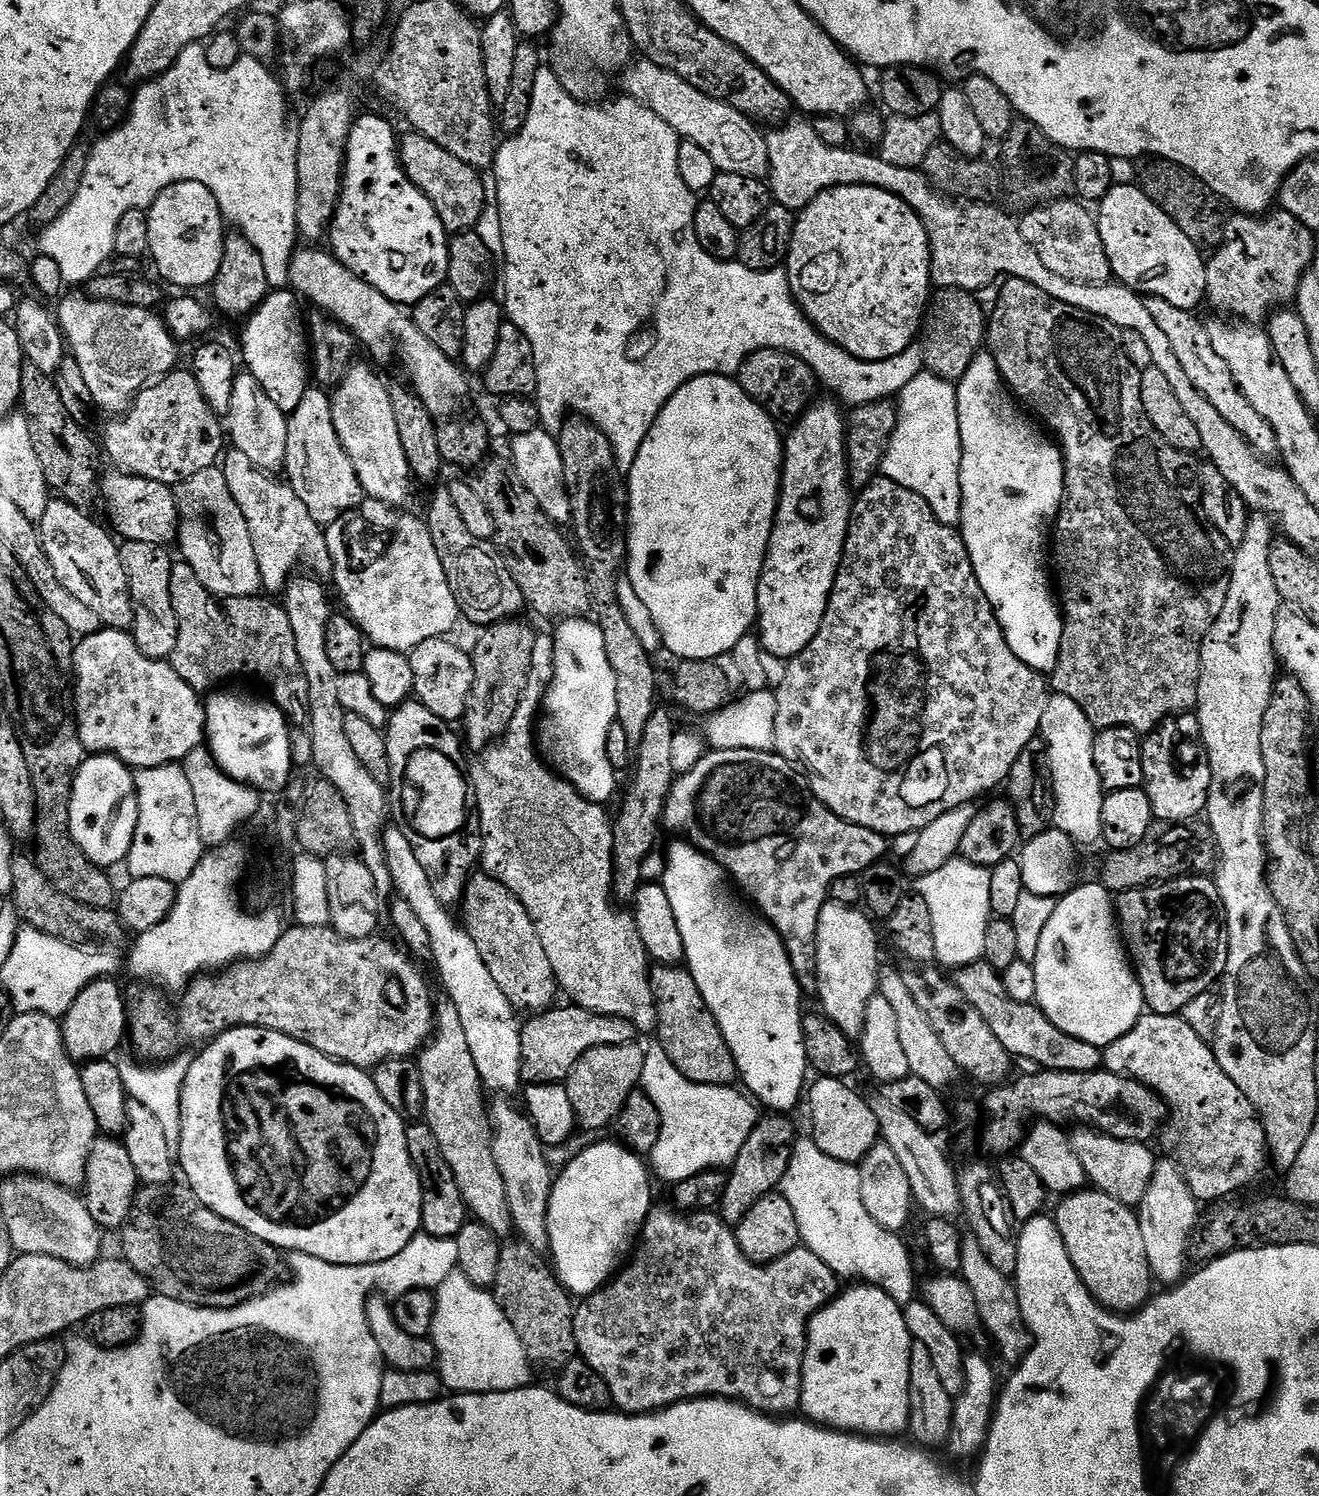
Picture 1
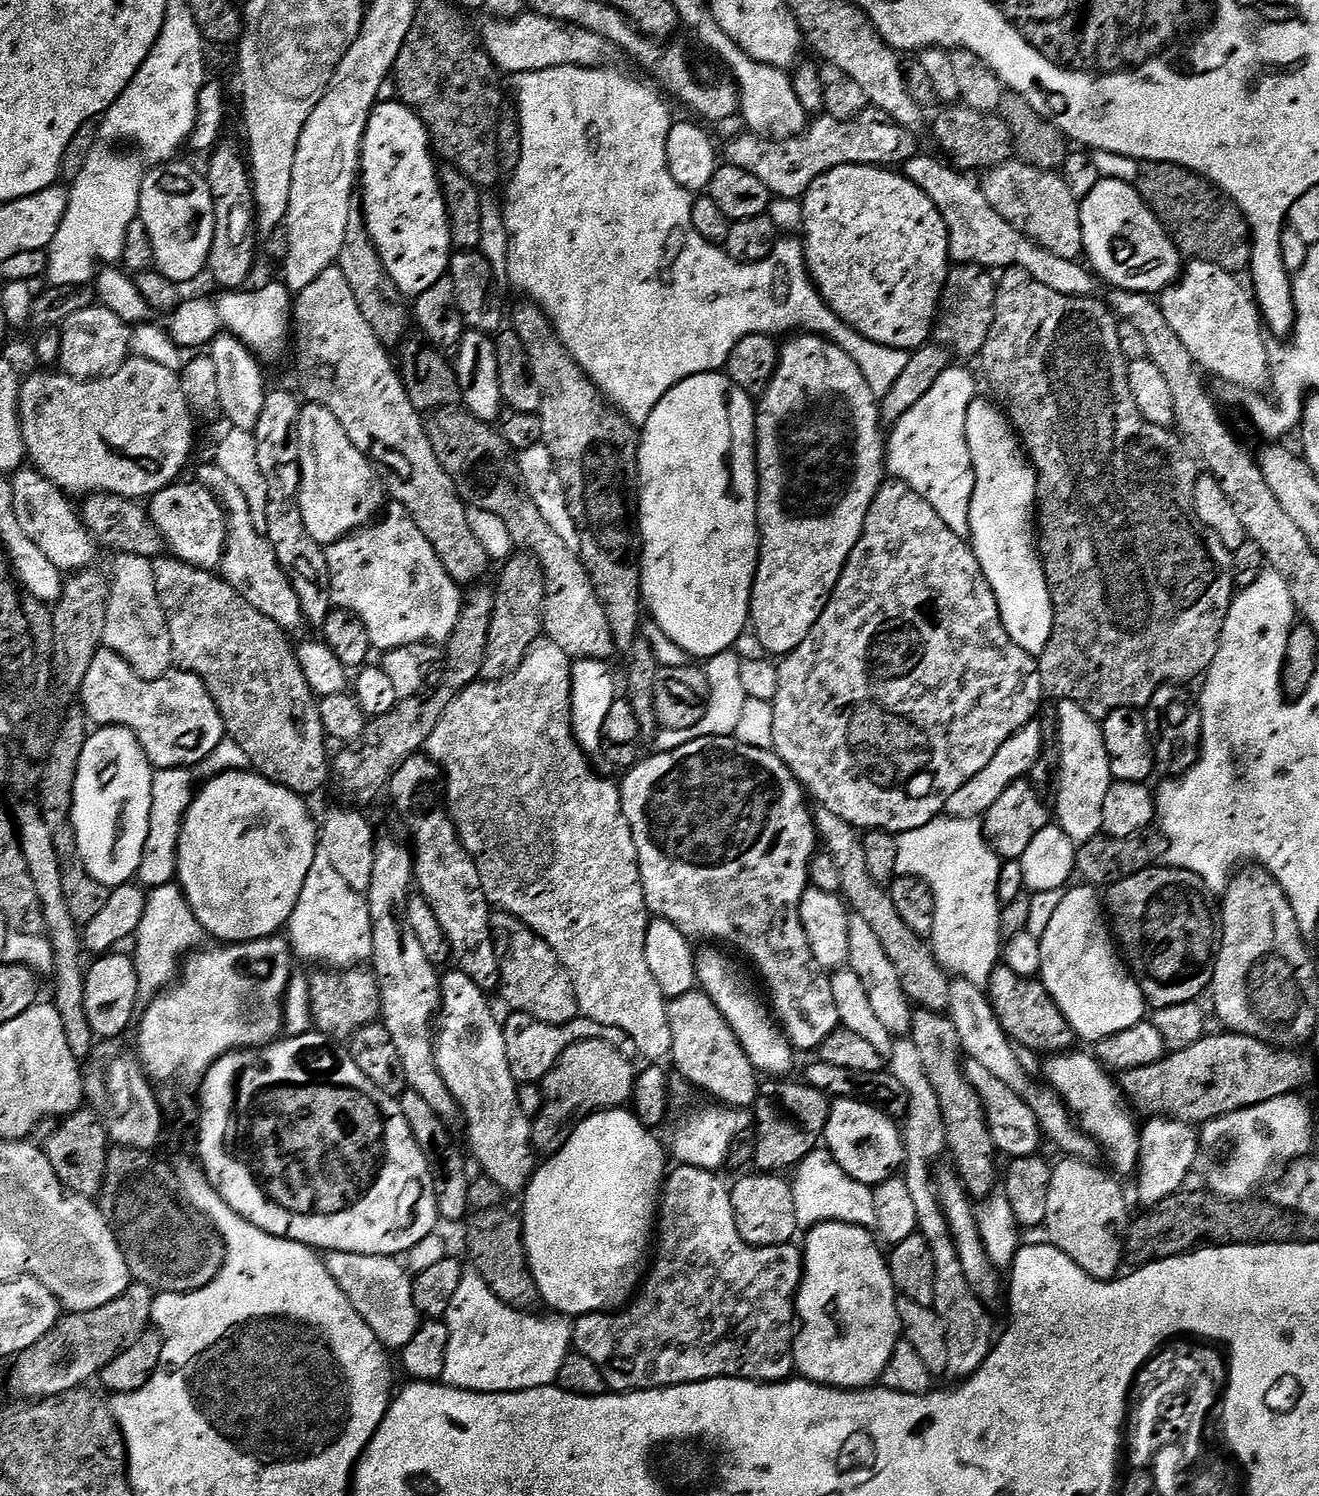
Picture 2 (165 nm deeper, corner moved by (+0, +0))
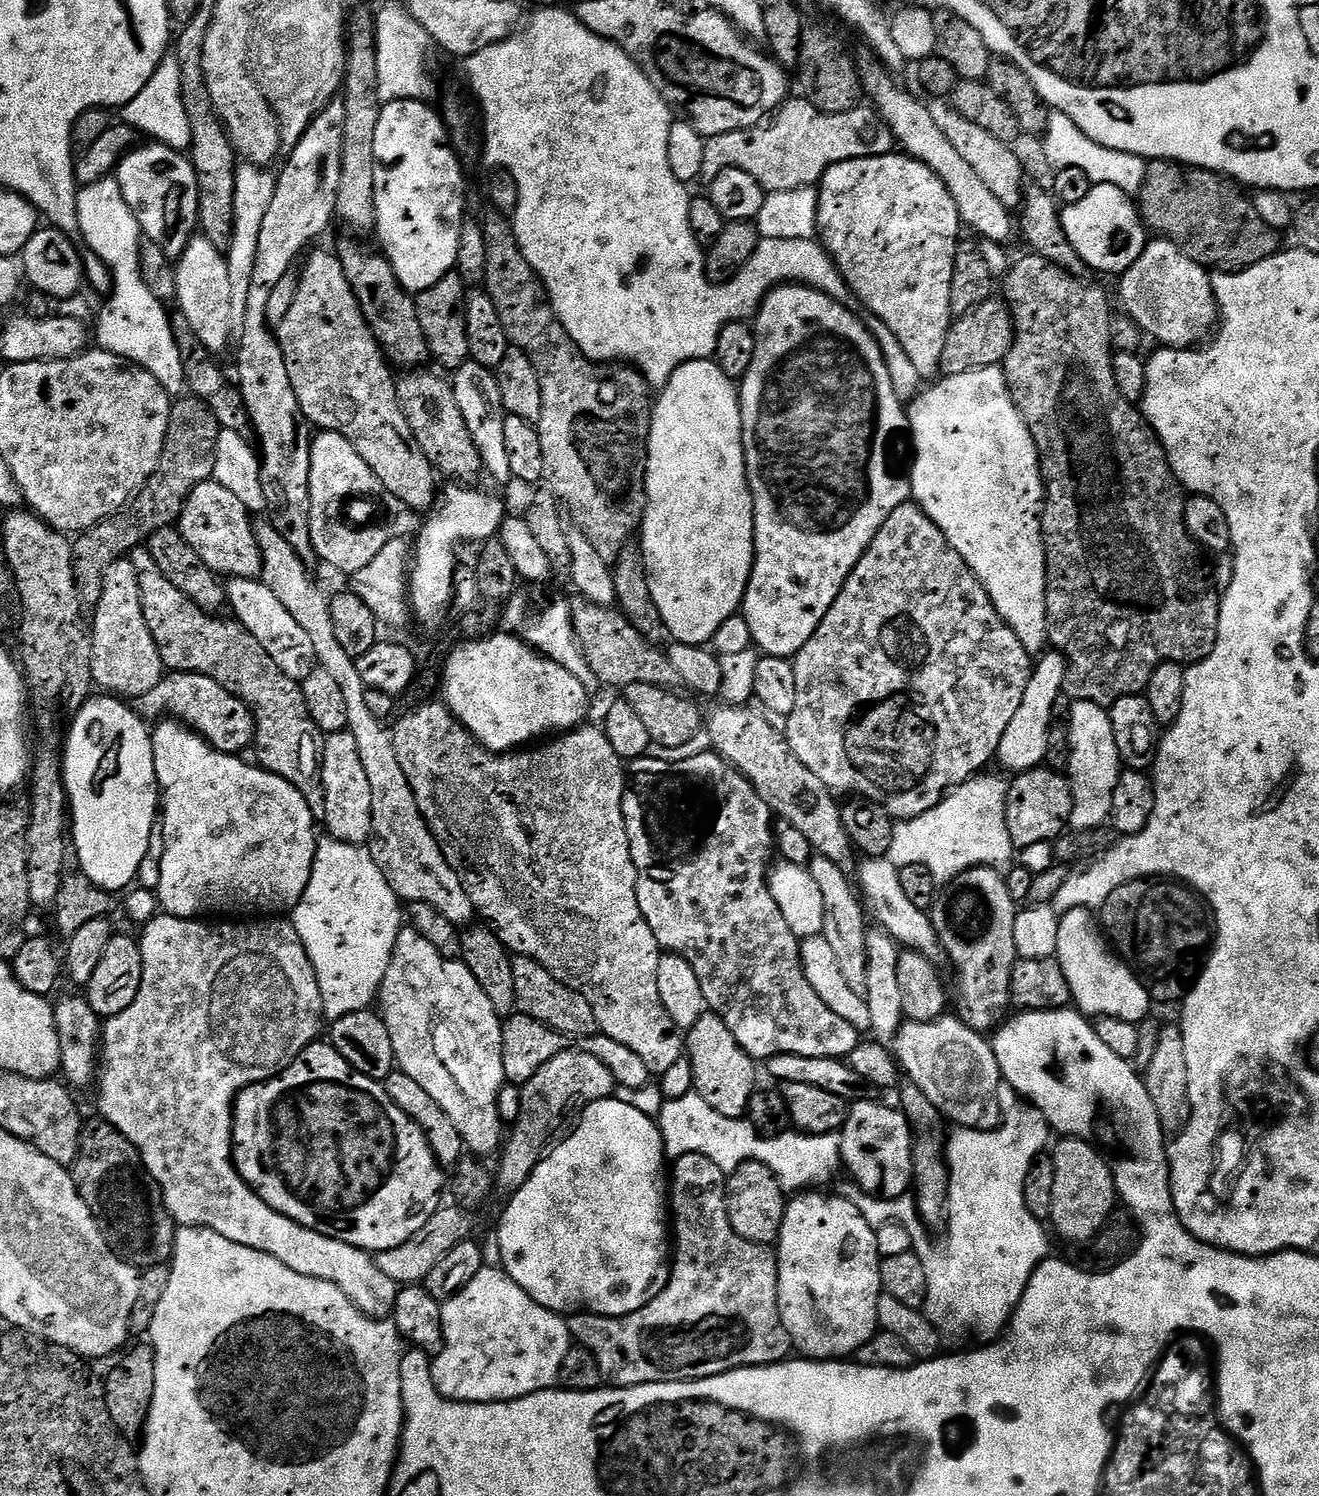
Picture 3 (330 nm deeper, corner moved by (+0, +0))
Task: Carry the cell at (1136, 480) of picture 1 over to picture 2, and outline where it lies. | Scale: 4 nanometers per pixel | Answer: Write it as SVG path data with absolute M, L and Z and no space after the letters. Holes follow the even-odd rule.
M1010 268L1003 273L1004 277L999 277L996 286L996 313L994 314L994 322L990 326L990 338L986 338L986 346L980 351L978 363L984 367L984 376L988 379L988 384L992 387L991 395L994 397L995 403L999 405L1005 416L1008 417L1008 423L1012 425L1017 436L1020 437L1020 443L1032 465L1036 469L1036 514L1038 517L1038 555L1040 562L1044 566L1046 574L1046 582L1050 590L1050 598L1054 606L1054 630L1050 634L1050 642L1046 646L1046 650L1038 658L1040 666L1040 677L1042 678L1042 686L1044 687L1045 697L1051 698L1053 701L1059 702L1069 700L1078 706L1082 706L1082 710L1086 710L1086 714L1090 714L1094 719L1104 721L1114 710L1122 710L1123 708L1138 708L1145 709L1150 702L1150 698L1154 698L1154 694L1162 686L1167 684L1179 684L1181 686L1191 685L1191 680L1199 681L1201 677L1207 673L1209 666L1214 662L1214 658L1220 649L1220 635L1224 629L1224 619L1228 617L1228 611L1234 599L1234 587L1232 588L1232 560L1233 553L1229 552L1226 546L1222 546L1219 538L1212 533L1206 526L1202 526L1202 522L1198 518L1198 514L1194 510L1194 486L1196 485L1196 477L1198 475L1197 465L1194 463L1193 457L1190 455L1187 447L1182 443L1179 435L1172 428L1163 428L1162 426L1154 426L1154 422L1146 422L1146 418L1142 418L1142 414L1138 410L1138 406L1134 402L1134 394L1130 394L1130 382L1128 381L1128 366L1129 360L1122 354L1122 349L1118 347L1118 320L1115 315L1103 303L1100 304L1096 298L1087 296L1067 296L1066 294L1058 294L1058 290L1050 290L1050 286L1042 286L1042 282L1038 282L1026 270L1021 268Z

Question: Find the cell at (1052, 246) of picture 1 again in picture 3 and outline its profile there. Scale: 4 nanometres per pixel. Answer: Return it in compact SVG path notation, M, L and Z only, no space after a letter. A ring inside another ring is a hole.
M933 99L928 104L928 109L938 125L938 130L942 130L946 138L950 138L950 142L958 149L958 154L962 154L968 165L982 177L982 182L986 182L989 190L998 197L998 202L1002 202L1002 206L1009 210L1019 209L1026 191L1026 183L1024 184L1024 168L1012 149L1015 147L1011 143L994 138L994 134L982 130L982 126L978 126L970 118L964 118L947 99Z

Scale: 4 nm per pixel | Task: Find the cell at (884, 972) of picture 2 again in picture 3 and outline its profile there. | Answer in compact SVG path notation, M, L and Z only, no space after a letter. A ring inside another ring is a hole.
M819 854L813 855L810 871L814 882L818 882L818 890L822 890L822 900L828 907L822 935L834 949L834 954L838 958L838 967L842 970L850 990L854 990L854 994L864 996L866 992L866 934L870 927L869 921L864 921L865 905L853 881L852 884L848 881L848 876L844 873L847 871L841 865L830 862L830 858Z

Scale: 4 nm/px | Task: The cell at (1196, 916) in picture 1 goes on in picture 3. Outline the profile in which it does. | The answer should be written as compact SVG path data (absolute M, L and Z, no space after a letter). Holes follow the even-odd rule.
M1141 878L1118 886L1099 909L1098 920L1157 1005L1183 1001L1208 963L1214 943L1214 917L1207 903L1180 882Z

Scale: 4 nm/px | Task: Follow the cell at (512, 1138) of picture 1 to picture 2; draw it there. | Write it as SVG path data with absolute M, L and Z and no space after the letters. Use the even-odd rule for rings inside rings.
M451 970L452 972L444 972L440 982L440 998L442 1007L438 1013L438 1027L434 1032L434 1047L436 1050L436 1069L440 1071L440 1077L444 1080L446 1086L450 1090L450 1094L456 1100L457 1105L462 1113L463 1123L468 1123L468 1144L472 1147L472 1152L476 1155L476 1160L481 1164L483 1175L489 1176L494 1182L501 1187L504 1194L516 1192L523 1193L528 1186L528 1181L532 1178L534 1171L534 1163L532 1164L532 1156L534 1157L534 1149L532 1146L532 1120L528 1119L526 1114L522 1114L522 1109L519 1105L519 1094L517 1092L516 1079L512 1077L510 1070L510 1062L506 1058L506 1038L504 1037L504 1029L501 1021L496 1021L496 1016L492 1013L492 1008L488 1005L489 997L480 989L476 983L470 978L466 978L466 974L462 974L459 970Z

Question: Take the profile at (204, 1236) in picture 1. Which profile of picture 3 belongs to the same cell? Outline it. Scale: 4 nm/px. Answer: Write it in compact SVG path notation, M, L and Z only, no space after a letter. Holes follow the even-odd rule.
M85 1123L84 1130L80 1134L80 1153L76 1163L70 1168L76 1189L80 1191L86 1206L90 1206L94 1218L100 1223L101 1229L114 1245L115 1251L119 1252L129 1264L135 1264L141 1270L153 1268L155 1264L167 1265L176 1250L178 1227L176 1219L169 1214L160 1188L146 1170L136 1147L113 1124L99 1123Z

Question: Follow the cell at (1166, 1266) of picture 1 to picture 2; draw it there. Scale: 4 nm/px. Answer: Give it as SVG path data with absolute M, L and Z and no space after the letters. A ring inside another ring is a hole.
M1151 1117L1141 1127L1140 1154L1137 1164L1136 1192L1143 1207L1149 1208L1175 1196L1185 1184L1197 1158L1202 1150L1199 1131L1182 1120L1172 1117Z

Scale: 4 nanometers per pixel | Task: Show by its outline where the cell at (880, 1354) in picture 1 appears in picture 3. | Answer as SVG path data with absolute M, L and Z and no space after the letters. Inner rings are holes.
M808 1190L787 1201L780 1238L775 1245L778 1262L778 1306L782 1326L792 1339L792 1347L801 1357L821 1362L840 1362L855 1357L860 1348L870 1343L880 1328L878 1302L882 1295L880 1262L876 1229L839 1194L823 1196L823 1191Z

